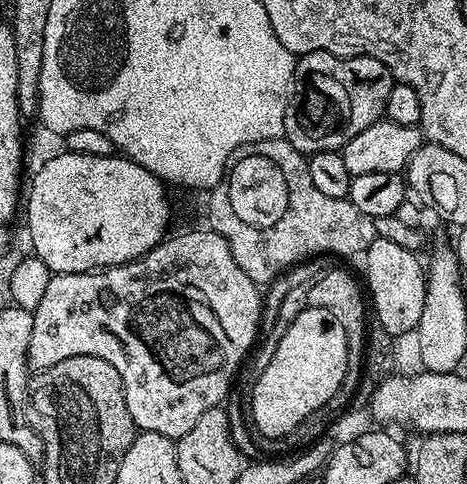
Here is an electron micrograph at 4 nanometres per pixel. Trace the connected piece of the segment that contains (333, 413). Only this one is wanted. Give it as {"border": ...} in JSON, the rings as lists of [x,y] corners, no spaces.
{"border":[[[332,268],[329,272],[321,274],[317,280],[310,283],[309,305],[313,308],[330,310],[338,322],[342,322],[342,330],[346,330],[346,342],[348,343],[348,372],[342,378],[342,386],[326,402],[324,408],[320,408],[310,418],[306,418],[297,428],[290,430],[290,434],[270,438],[260,436],[260,448],[264,454],[292,454],[297,450],[303,450],[316,443],[331,429],[332,423],[337,420],[342,412],[348,411],[350,405],[357,399],[356,391],[359,393],[364,379],[364,346],[366,343],[366,323],[364,324],[364,304],[366,308],[366,292],[360,284],[344,268]]]}

